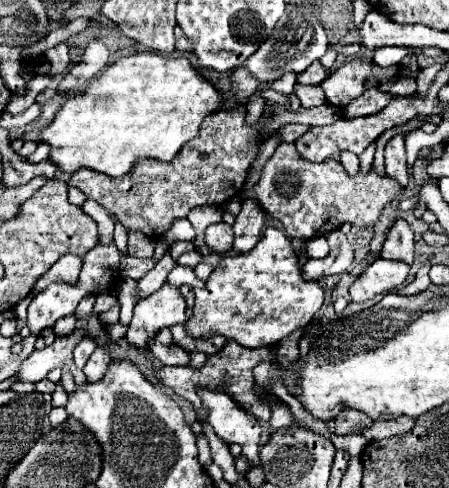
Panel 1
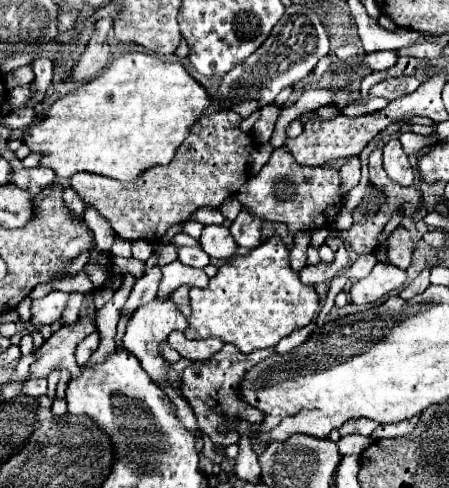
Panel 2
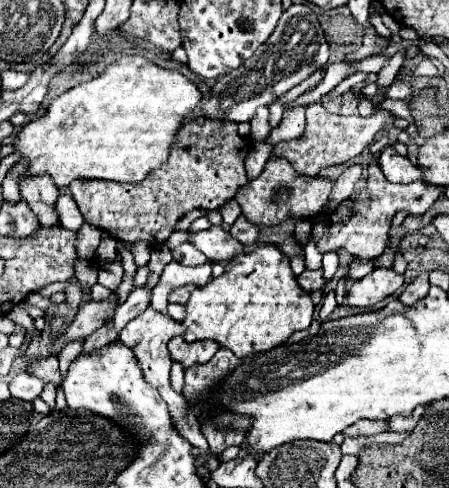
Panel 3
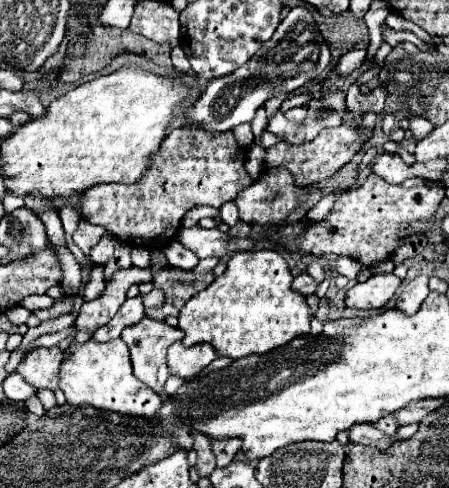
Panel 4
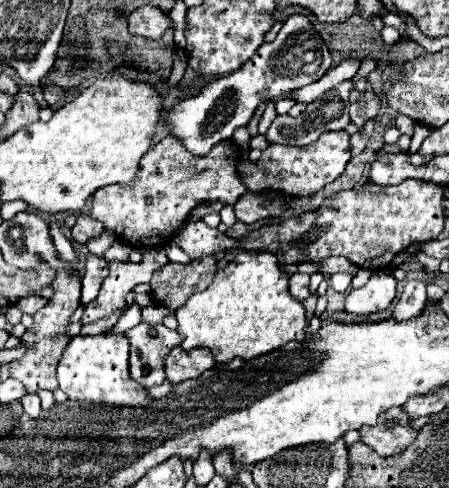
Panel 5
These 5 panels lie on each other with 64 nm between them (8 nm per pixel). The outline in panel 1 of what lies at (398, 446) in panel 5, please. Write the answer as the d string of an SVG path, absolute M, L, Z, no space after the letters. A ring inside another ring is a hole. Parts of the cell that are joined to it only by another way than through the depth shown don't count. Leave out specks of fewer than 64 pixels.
M346 410L346 412L340 412L340 416L336 420L336 434L350 434L356 428L366 430L370 426L372 426L372 420L368 416L364 416L362 412Z

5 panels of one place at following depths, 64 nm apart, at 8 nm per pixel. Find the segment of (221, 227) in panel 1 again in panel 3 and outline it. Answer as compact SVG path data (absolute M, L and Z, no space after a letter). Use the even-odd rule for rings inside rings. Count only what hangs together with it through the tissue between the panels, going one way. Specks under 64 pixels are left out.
M210 226L202 232L190 232L190 244L212 262L230 260L232 256L244 252L244 244L240 244L230 236L230 232L222 230L220 226Z

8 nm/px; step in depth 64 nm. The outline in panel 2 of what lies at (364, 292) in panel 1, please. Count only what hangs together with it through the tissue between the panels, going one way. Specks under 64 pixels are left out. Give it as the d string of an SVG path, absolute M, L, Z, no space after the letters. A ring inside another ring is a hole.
M376 264L366 278L352 284L350 300L354 304L372 304L388 292L398 290L404 285L404 280L406 270L400 270L392 264Z

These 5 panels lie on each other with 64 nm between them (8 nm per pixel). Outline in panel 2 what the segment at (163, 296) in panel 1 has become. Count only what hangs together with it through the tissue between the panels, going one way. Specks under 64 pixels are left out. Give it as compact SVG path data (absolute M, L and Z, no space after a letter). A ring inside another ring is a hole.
M154 298L154 300L148 302L146 306L138 308L138 310L134 312L134 316L128 320L126 332L124 332L124 336L122 336L122 344L124 344L124 348L126 348L128 352L132 352L132 354L140 360L142 368L144 368L146 374L152 378L152 382L158 384L158 386L166 392L166 396L172 400L172 404L174 404L174 408L176 408L178 420L180 420L180 422L184 424L184 428L188 428L188 432L192 432L194 438L198 440L198 438L202 438L202 432L198 430L196 416L194 416L194 412L192 412L192 406L190 406L190 404L180 396L180 392L172 386L170 374L168 374L168 366L166 366L166 360L164 360L164 356L162 356L162 350L160 350L160 344L166 342L166 338L168 338L170 332L174 332L174 330L180 330L180 332L182 332L182 330L186 330L186 328L188 328L188 320L176 310L176 304L174 304L170 298L166 298L166 300Z

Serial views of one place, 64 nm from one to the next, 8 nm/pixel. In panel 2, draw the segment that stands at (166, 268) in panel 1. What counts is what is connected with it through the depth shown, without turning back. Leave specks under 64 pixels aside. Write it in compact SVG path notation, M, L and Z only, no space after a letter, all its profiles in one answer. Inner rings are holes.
M154 266L148 270L148 274L144 274L140 280L136 280L134 288L132 288L132 294L130 298L126 300L124 308L120 310L122 316L132 316L132 312L136 312L136 308L148 304L150 300L156 298L156 290L158 290L158 284L160 284L160 278L162 278L162 268L160 266Z

